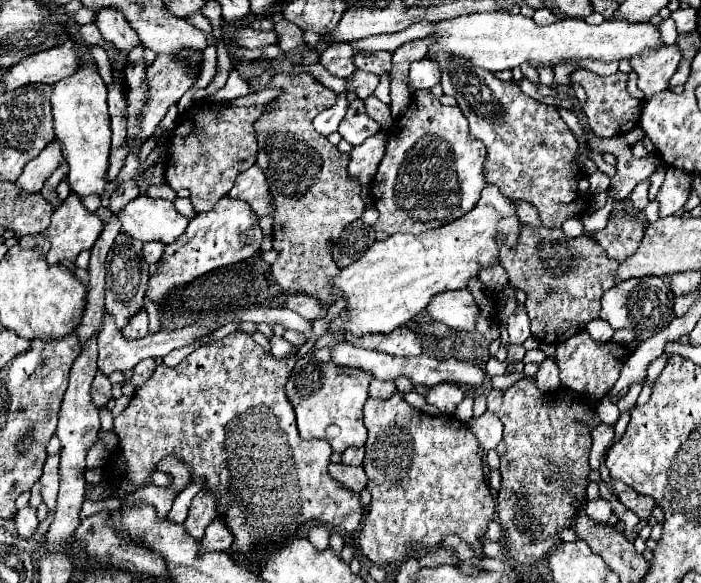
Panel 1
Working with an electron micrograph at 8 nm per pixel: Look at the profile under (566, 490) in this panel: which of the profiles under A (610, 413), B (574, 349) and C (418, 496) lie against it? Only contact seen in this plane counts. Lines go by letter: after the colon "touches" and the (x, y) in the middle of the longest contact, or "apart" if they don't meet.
A: touches (598, 415)
B: touches (575, 391)
C: touches (496, 505)

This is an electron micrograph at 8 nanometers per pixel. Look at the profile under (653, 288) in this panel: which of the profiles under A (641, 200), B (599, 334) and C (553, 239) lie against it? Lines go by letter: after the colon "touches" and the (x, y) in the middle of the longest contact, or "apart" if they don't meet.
A: apart
B: touches (607, 323)
C: touches (601, 298)

